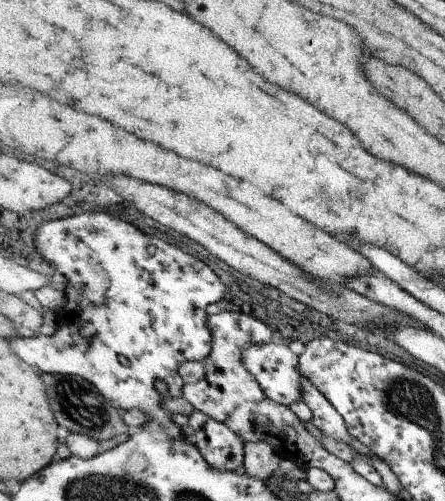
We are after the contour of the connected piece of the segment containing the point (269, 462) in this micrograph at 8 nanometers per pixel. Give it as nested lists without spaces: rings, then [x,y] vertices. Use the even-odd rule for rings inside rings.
[[[264,441],[244,442],[244,462],[238,472],[258,480],[267,480],[279,472],[280,457]]]

